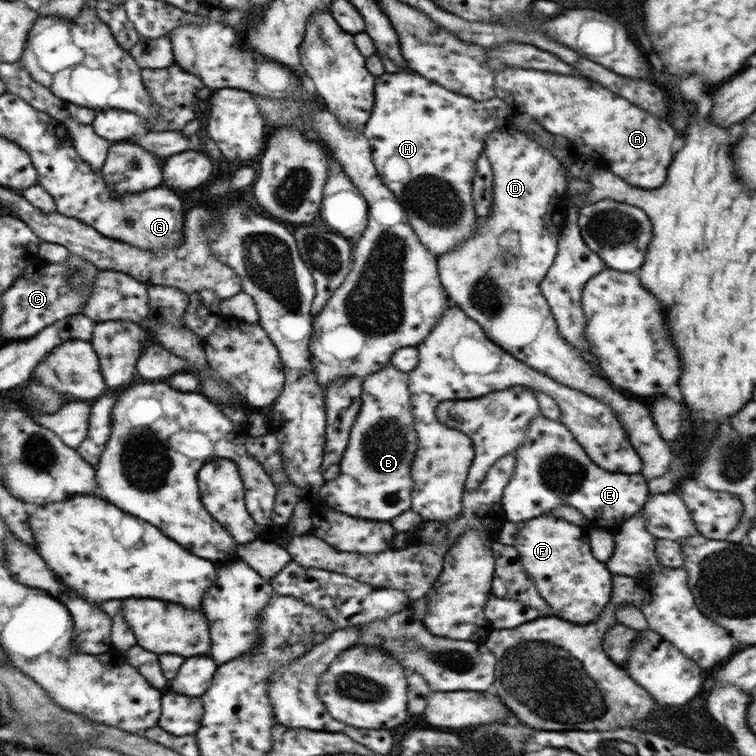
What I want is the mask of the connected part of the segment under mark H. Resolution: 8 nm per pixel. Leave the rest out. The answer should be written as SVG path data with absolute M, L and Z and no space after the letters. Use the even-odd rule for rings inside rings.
M398 70L395 73L384 72L382 75L377 76L374 85L374 96L374 108L372 109L372 113L370 113L370 118L366 121L366 126L363 128L364 135L366 135L366 138L370 141L372 161L374 161L374 165L376 165L376 169L378 169L378 175L382 177L382 181L384 181L386 187L394 193L398 202L402 204L402 208L406 209L410 227L418 236L421 244L424 244L430 252L439 257L449 252L452 248L455 248L460 242L473 236L477 228L477 222L480 221L480 217L474 212L473 198L473 180L476 174L476 160L480 157L480 153L484 151L485 135L494 130L504 128L513 118L515 114L514 108L498 97L480 102L470 97L462 96L420 76L418 73L408 70Z

